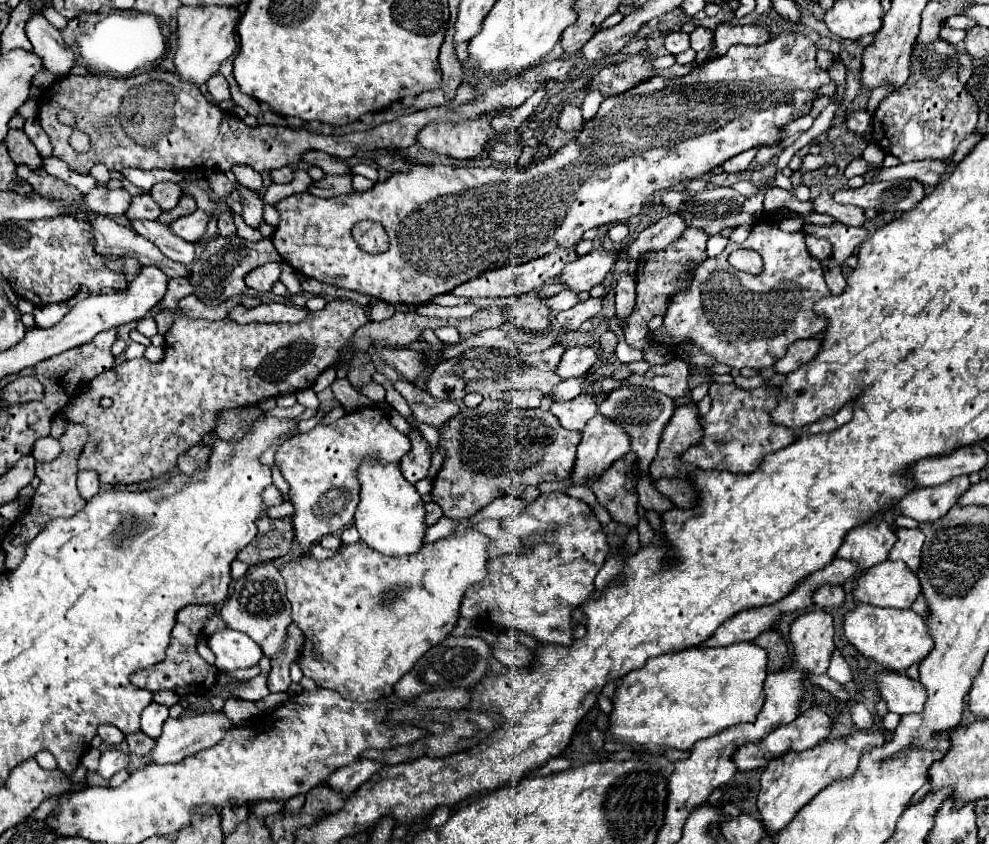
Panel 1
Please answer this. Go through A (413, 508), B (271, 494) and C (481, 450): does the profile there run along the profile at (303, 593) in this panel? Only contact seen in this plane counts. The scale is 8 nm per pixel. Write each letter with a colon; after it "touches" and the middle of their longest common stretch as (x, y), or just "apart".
A: touches (386, 554)
B: apart
C: touches (463, 531)

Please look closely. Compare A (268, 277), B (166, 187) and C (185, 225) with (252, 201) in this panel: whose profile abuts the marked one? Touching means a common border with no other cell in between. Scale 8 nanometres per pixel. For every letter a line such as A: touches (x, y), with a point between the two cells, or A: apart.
A: apart
B: apart
C: apart

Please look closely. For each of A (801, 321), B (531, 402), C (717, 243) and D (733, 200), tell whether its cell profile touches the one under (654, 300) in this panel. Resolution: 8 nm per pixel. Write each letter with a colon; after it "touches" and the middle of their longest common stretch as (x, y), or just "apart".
A: touches (668, 300)
B: apart
C: touches (706, 247)
D: touches (700, 228)

